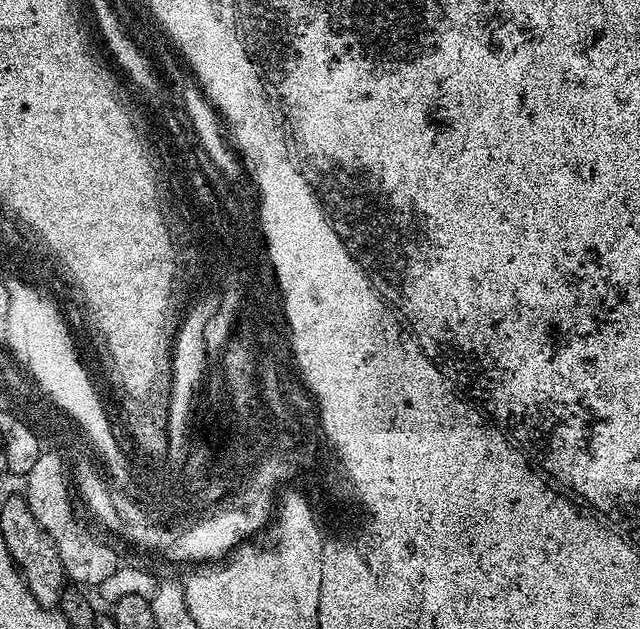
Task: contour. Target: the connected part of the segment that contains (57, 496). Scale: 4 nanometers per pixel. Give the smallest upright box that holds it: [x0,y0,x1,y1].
[22,451,118,587]

